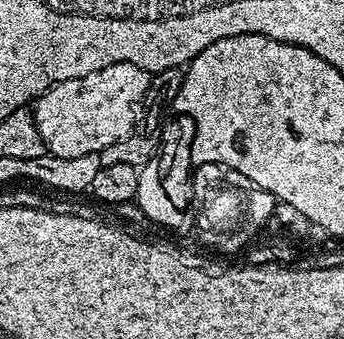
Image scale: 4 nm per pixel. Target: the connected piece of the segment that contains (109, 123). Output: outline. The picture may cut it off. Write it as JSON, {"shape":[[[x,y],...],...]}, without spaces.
{"shape":[[[121,62],[108,64],[108,68],[100,68],[100,72],[88,72],[88,76],[64,80],[57,82],[55,86],[49,86],[44,93],[38,95],[32,106],[36,128],[40,128],[47,151],[55,158],[88,156],[98,154],[104,148],[130,137],[139,129],[138,117],[142,114],[142,105],[147,105],[148,102],[151,77],[144,68]]]}

